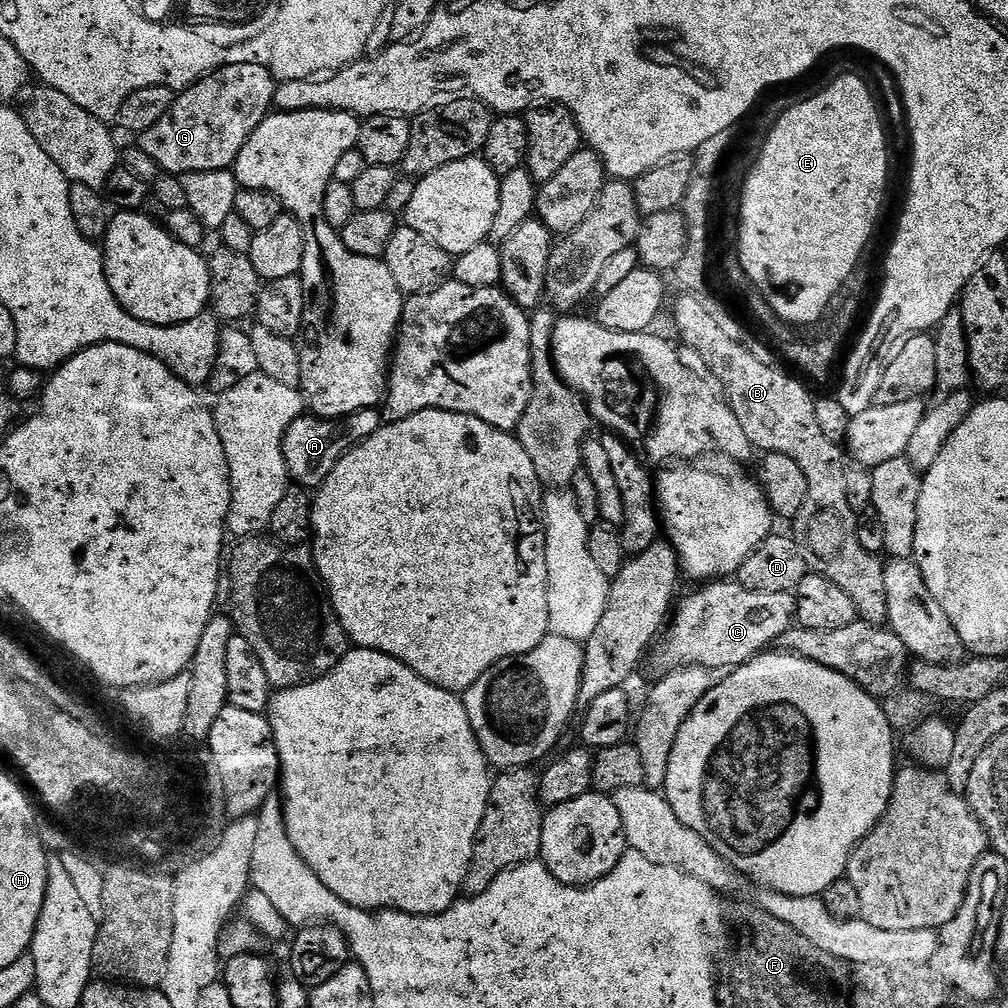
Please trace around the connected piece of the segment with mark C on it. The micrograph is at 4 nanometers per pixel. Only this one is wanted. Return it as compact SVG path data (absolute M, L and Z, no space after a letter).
M708 582L701 588L704 588L701 592L686 597L684 601L681 599L675 605L670 627L658 644L660 664L664 670L688 668L691 664L709 670L741 668L769 646L775 645L780 636L796 624L796 598L791 592L766 594L762 590L746 590L746 586L738 582Z

